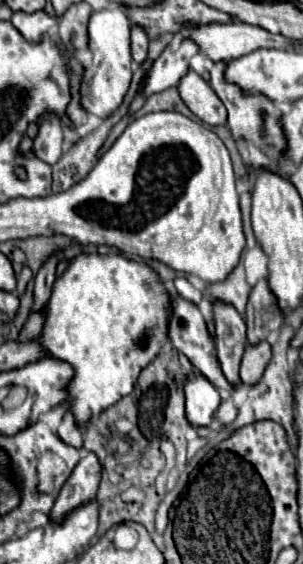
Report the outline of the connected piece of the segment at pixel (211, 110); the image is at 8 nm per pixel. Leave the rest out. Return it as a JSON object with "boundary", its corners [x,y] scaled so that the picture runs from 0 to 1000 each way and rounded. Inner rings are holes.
{"boundary":[[[627,124],[587,149],[594,170],[607,174],[614,188],[673,216],[693,223],[746,223],[746,191],[713,170],[713,163],[693,156],[686,145],[673,145],[640,124]]]}

